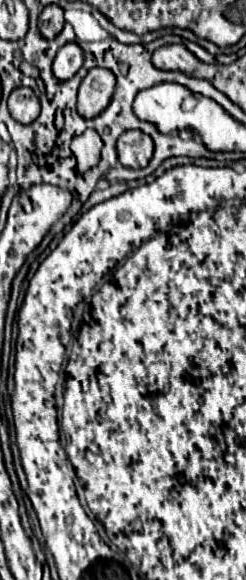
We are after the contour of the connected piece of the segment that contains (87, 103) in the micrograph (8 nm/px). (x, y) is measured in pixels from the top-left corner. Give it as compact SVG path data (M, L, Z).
M91 68L79 86L77 110L83 118L97 118L111 102L115 76L105 68Z

